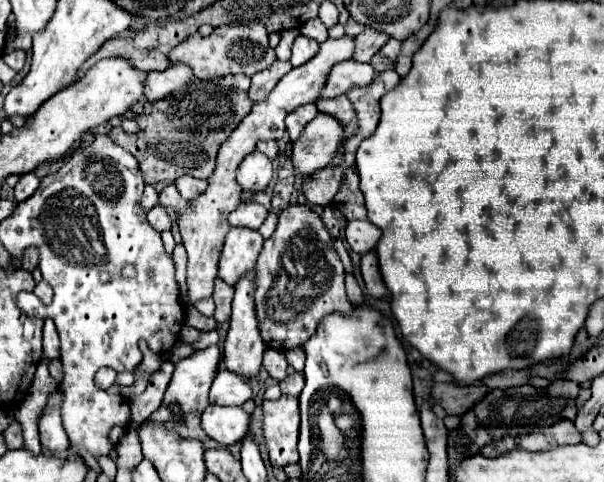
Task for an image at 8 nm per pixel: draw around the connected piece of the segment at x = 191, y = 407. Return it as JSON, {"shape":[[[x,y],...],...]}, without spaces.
{"shape":[[[209,346],[205,350],[193,352],[191,356],[179,360],[175,364],[175,372],[173,372],[173,378],[165,392],[163,404],[159,406],[157,412],[151,414],[149,420],[165,424],[169,430],[177,432],[181,438],[195,438],[195,440],[209,444],[209,438],[201,428],[201,414],[209,406],[209,388],[211,388],[213,374],[215,374],[219,362],[221,362],[221,354],[219,354],[217,346]]]}

